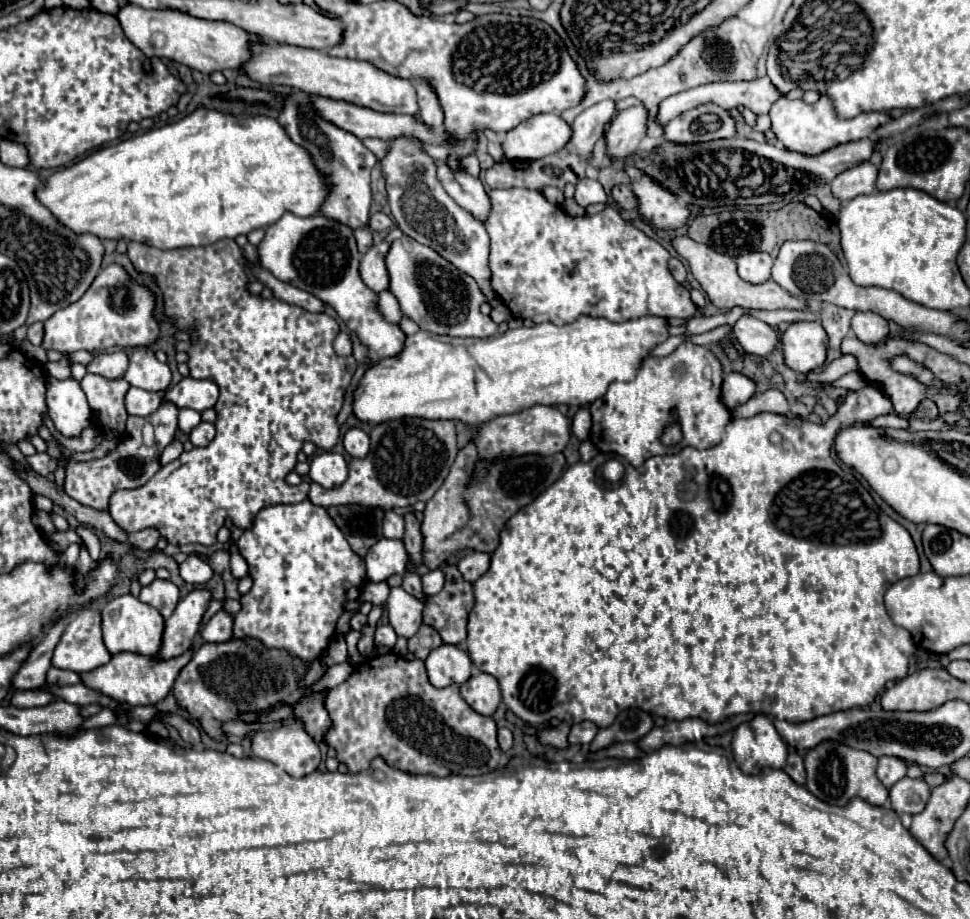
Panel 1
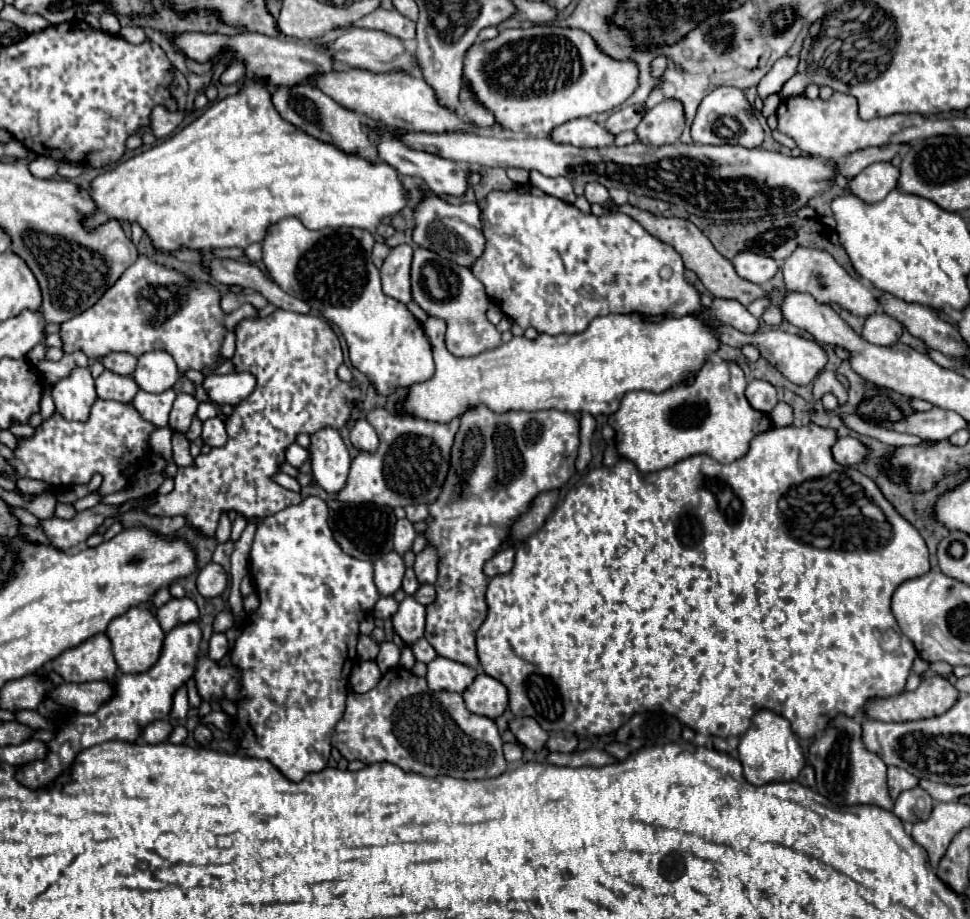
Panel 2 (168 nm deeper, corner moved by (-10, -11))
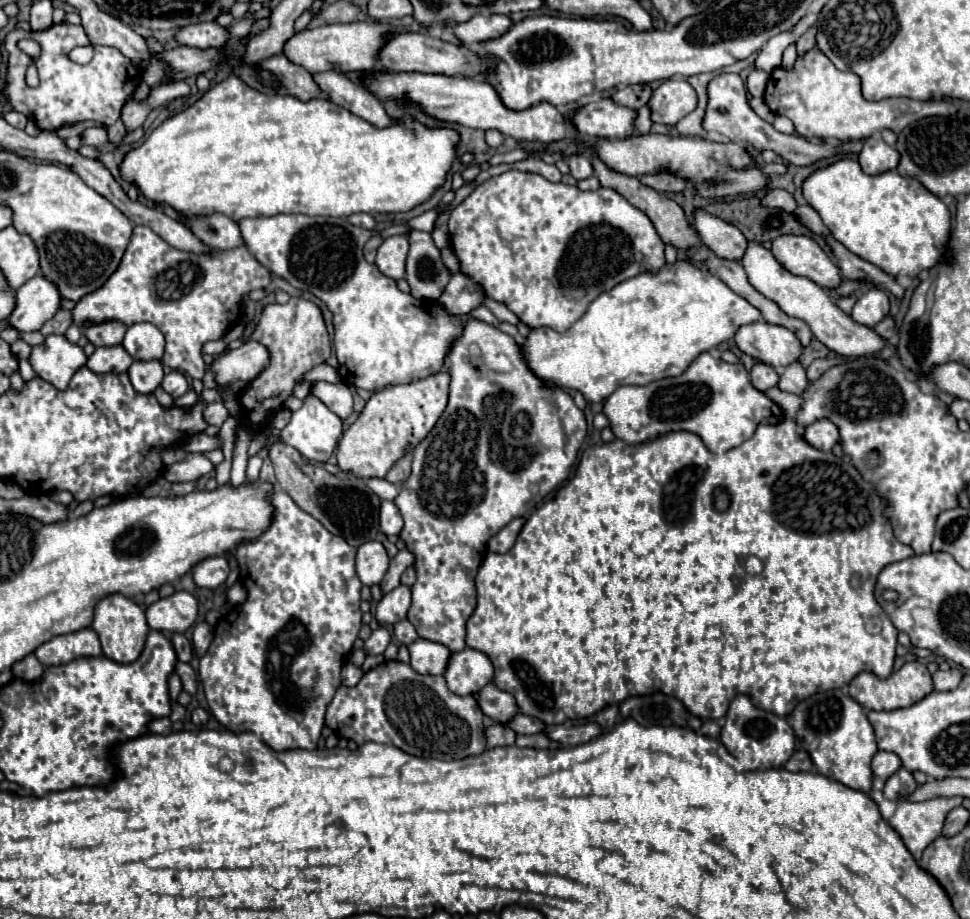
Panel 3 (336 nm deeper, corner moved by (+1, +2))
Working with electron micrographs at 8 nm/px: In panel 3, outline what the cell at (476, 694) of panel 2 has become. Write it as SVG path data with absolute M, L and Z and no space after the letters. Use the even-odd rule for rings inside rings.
M472 648L452 652L444 672L448 688L460 696L480 692L492 680L492 676L494 668L490 658L484 652Z

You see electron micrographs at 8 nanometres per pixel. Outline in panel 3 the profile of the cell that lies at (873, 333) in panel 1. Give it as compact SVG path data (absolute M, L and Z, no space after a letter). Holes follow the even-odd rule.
M870 288L866 294L862 294L852 310L852 320L862 326L876 326L882 322L890 312L890 300L888 294L880 288Z

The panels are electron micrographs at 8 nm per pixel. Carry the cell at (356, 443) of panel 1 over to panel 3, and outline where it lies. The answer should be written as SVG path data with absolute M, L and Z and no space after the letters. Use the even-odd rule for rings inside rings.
M316 382L312 386L312 394L320 398L334 414L340 418L348 418L352 414L352 392L346 384L330 384L330 382Z

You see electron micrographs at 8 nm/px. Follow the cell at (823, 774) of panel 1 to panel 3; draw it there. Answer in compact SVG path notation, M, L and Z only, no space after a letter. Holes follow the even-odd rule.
M846 690L816 692L814 696L798 702L792 712L792 728L800 738L800 746L810 754L816 770L852 790L868 792L872 786L870 760L878 752L874 728L866 718L864 708L846 694Z

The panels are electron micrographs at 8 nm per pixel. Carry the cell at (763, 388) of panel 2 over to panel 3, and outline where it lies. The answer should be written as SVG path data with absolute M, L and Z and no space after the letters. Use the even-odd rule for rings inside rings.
M758 362L758 364L754 364L754 368L750 370L750 380L752 380L754 388L758 388L760 392L776 386L776 384L778 384L778 378L780 378L780 376L776 374L776 368L770 366L770 364Z

